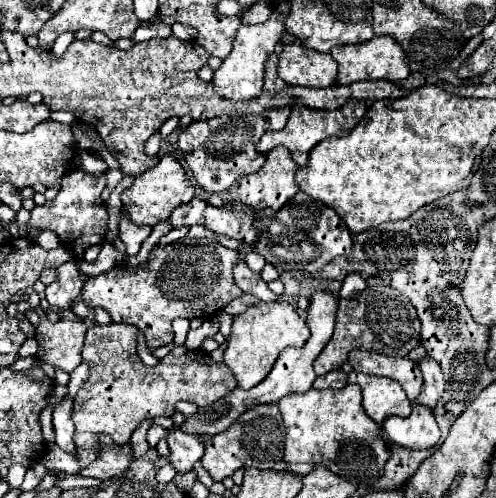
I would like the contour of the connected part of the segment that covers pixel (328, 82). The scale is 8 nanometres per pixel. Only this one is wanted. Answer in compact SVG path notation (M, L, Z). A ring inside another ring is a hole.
M286 44L280 54L278 74L292 86L328 88L336 82L338 66L328 52L320 54L302 44Z

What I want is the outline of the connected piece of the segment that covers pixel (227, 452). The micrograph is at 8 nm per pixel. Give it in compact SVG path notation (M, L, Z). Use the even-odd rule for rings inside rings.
M262 404L252 410L246 410L226 432L212 436L206 442L206 454L202 456L202 466L208 474L220 482L226 476L232 476L238 468L252 466L260 470L284 470L284 436L280 430L280 408L278 404Z

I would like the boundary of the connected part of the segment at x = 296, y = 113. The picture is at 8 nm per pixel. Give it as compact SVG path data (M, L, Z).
M346 102L340 110L308 110L308 106L292 106L292 112L290 112L290 118L288 118L286 126L282 130L268 130L260 138L256 148L262 154L266 154L274 146L284 146L292 152L294 162L298 166L304 166L304 162L308 162L308 152L320 140L324 140L328 136L348 136L352 132L352 128L362 120L362 116L366 112L366 106L368 106L366 102Z

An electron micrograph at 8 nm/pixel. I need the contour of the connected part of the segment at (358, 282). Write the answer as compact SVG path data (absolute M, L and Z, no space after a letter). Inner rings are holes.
M348 274L340 288L340 298L354 298L366 288L366 282L360 274Z

